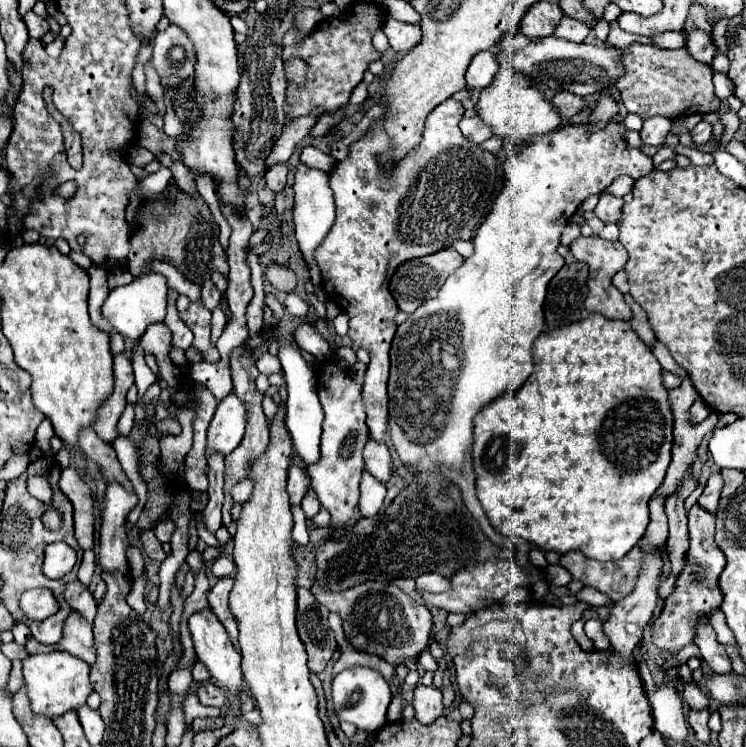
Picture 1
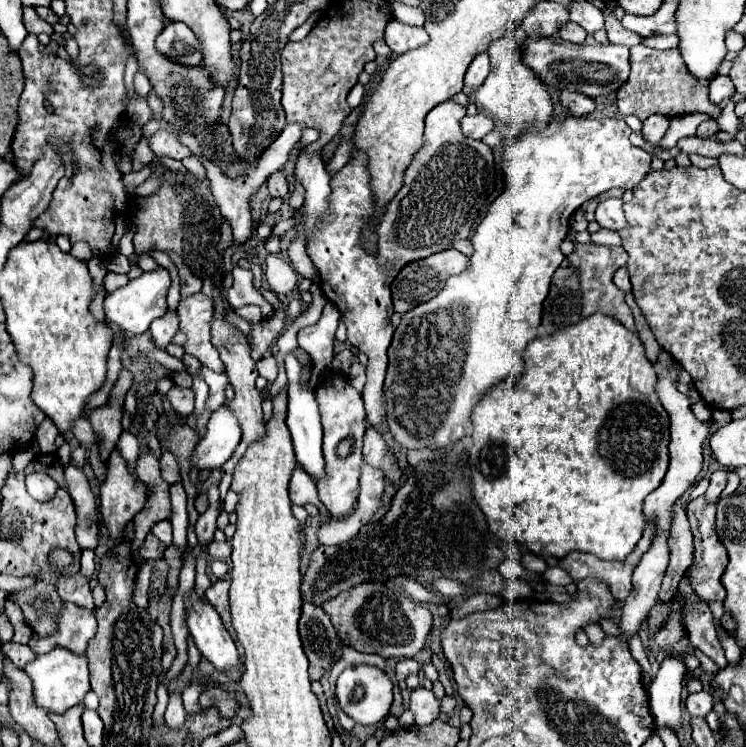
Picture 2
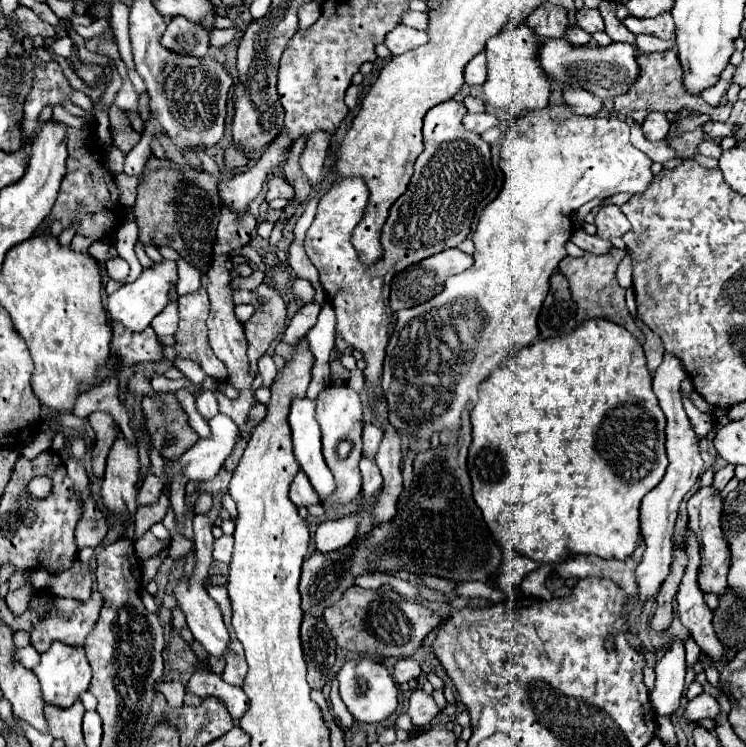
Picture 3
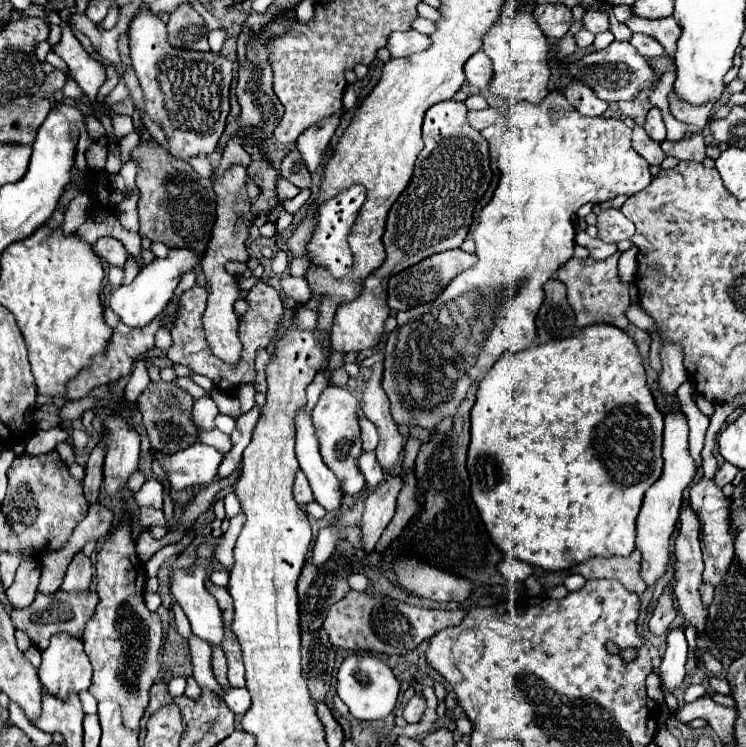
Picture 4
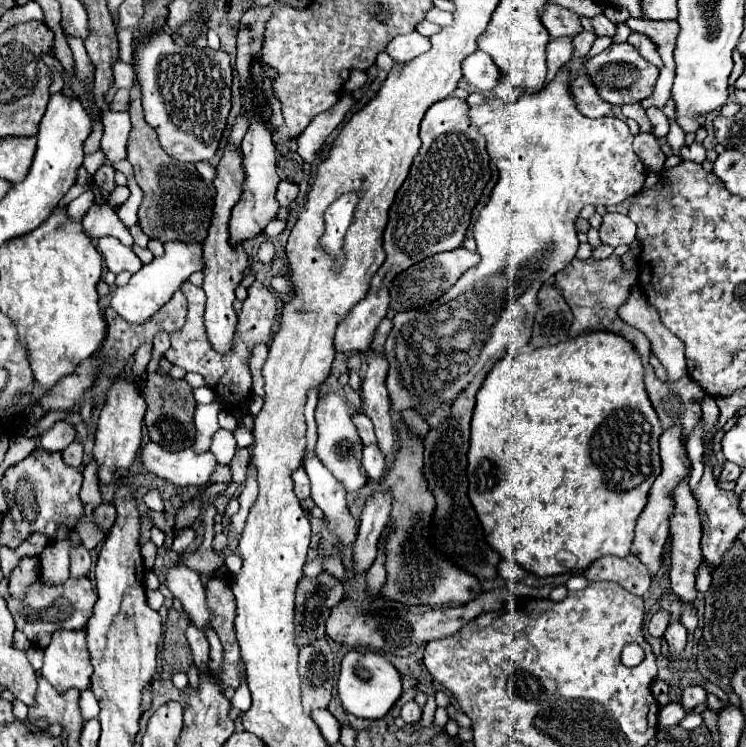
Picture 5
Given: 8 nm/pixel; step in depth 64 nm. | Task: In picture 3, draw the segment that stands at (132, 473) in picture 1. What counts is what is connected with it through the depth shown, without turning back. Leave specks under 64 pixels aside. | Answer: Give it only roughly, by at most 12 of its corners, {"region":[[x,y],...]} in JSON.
{"region":[[118,370],[102,386],[84,392],[72,414],[88,418],[96,410],[113,416],[134,440],[127,410],[118,400]]}

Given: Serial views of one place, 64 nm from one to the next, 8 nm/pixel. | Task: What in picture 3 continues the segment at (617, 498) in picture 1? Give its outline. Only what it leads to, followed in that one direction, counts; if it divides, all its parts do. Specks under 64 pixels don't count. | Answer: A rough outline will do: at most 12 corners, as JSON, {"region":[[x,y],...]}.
{"region":[[602,318],[508,356],[472,496],[538,564],[628,558],[664,476],[638,340]]}

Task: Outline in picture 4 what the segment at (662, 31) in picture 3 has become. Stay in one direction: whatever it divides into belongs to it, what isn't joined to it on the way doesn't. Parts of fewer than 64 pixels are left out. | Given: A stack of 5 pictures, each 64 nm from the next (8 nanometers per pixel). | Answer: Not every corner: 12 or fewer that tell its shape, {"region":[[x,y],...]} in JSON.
{"region":[[632,16],[626,26],[632,32],[648,34],[674,58],[680,26],[672,16],[660,20]]}

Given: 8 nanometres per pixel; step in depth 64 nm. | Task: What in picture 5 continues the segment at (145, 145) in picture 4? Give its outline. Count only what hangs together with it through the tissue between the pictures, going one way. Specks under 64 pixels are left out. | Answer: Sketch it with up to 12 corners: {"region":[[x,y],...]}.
{"region":[[130,88],[126,160],[144,192],[138,224],[160,242],[202,242],[214,186],[172,160]]}

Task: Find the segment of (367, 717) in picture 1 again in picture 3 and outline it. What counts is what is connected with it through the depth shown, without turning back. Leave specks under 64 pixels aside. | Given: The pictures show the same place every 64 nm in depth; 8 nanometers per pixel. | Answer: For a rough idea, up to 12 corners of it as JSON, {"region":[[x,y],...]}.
{"region":[[372,658],[344,662],[340,698],[358,722],[382,722],[398,688]]}

